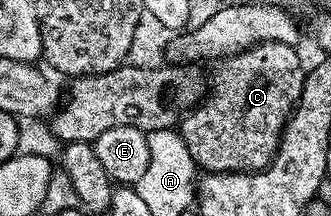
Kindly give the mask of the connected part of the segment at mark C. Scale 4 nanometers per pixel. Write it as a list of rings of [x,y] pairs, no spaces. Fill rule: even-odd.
[[[261,42],[244,50],[241,54],[231,54],[220,59],[211,70],[211,89],[200,103],[180,119],[179,131],[184,144],[191,152],[196,165],[202,171],[213,174],[244,174],[254,170],[264,170],[277,156],[277,146],[281,134],[293,109],[303,92],[307,66],[301,63],[297,55],[297,46],[288,46],[282,42]]]

